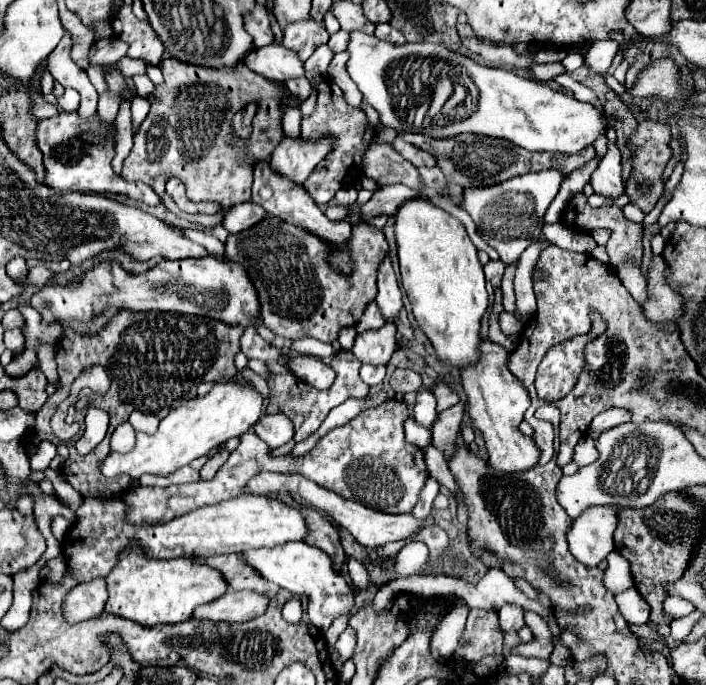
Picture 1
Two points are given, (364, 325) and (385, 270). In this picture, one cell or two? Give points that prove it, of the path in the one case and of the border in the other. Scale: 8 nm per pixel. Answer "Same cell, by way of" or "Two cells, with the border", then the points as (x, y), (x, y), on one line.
Two cells, with the border (375, 301), (375, 304), (378, 304), (379, 312), (382, 312), (383, 320), (386, 320), (387, 322)

